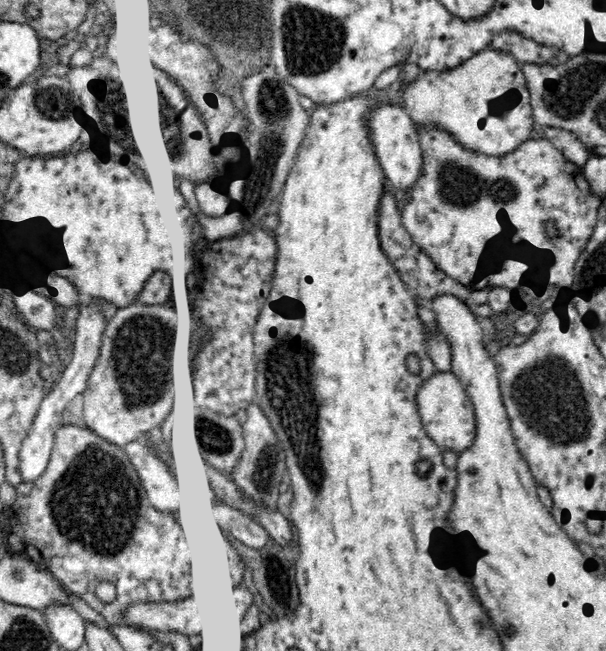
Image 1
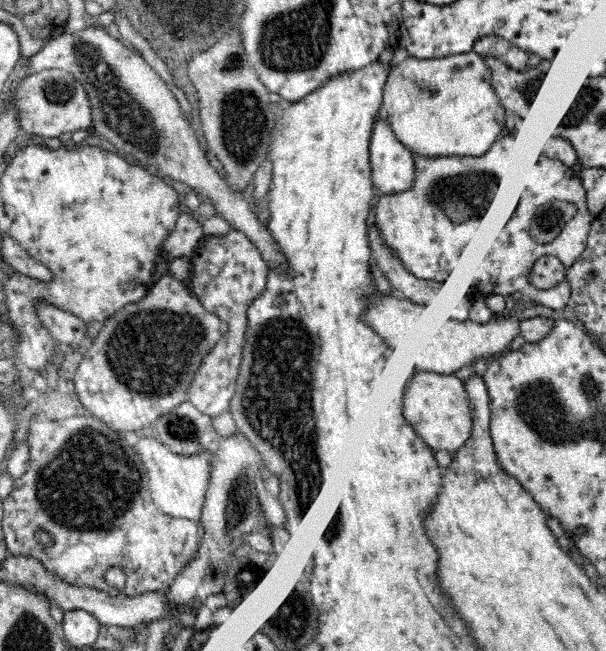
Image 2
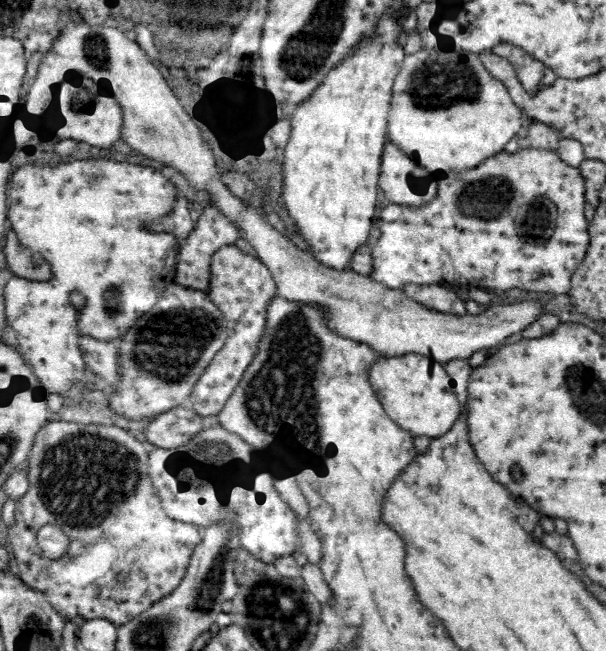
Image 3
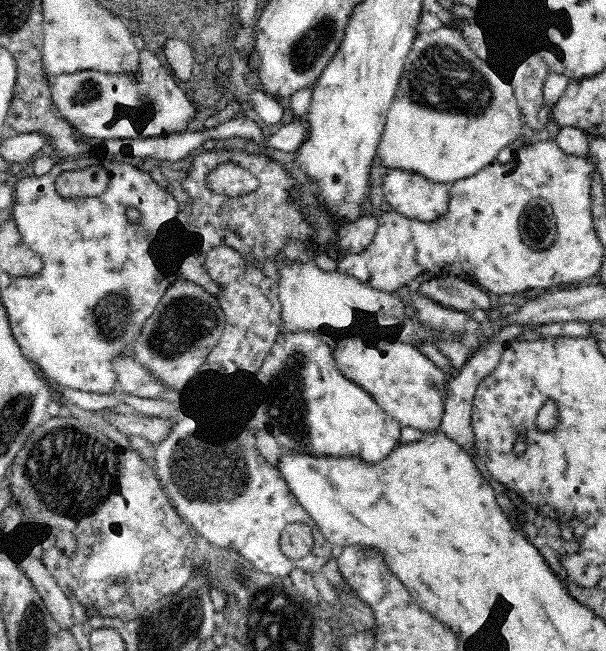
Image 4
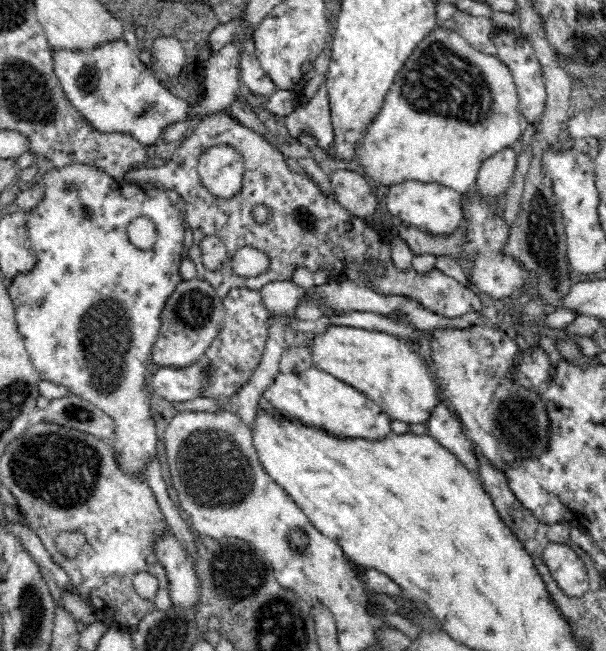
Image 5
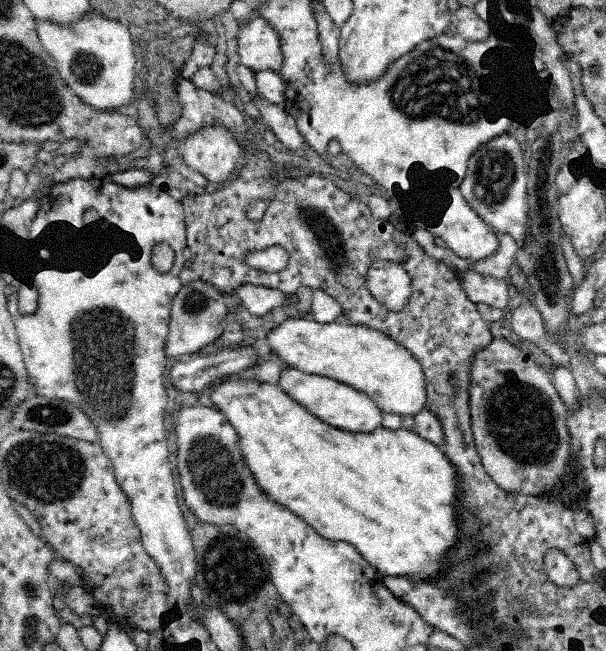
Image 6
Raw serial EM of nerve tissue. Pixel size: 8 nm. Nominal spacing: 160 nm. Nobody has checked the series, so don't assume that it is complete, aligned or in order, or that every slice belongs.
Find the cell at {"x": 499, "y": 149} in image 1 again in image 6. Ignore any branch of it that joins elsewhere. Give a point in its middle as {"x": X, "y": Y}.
{"x": 413, "y": 130}

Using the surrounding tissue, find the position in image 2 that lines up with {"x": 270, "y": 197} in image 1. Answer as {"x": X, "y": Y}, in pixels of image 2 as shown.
{"x": 253, "y": 192}

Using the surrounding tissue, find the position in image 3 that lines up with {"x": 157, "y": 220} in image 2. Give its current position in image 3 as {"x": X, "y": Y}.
{"x": 167, "y": 227}

